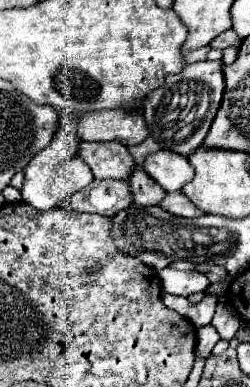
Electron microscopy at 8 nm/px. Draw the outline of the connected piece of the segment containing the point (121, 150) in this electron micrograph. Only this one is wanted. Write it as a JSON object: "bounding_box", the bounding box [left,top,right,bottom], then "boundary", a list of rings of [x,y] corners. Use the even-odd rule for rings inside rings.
{"bounding_box":[77,142,135,180],"boundary":[[[81,142],[77,158],[85,160],[97,180],[127,180],[135,162],[123,144],[113,142]]]}

